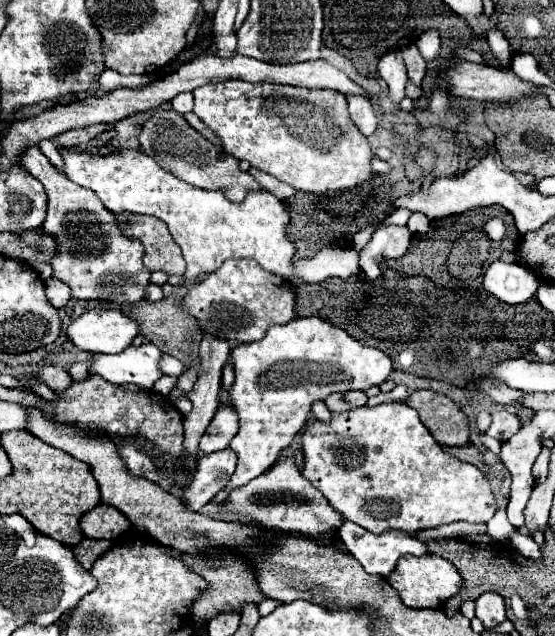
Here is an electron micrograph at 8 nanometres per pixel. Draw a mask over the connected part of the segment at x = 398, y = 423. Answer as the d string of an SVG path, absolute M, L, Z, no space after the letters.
M388 402L378 406L360 406L348 414L332 414L330 422L312 420L302 434L304 446L304 478L324 492L328 502L344 514L346 520L360 524L368 532L400 530L416 534L418 530L436 528L450 522L488 522L496 512L496 500L486 476L474 466L448 456L420 422L418 412L404 402Z

